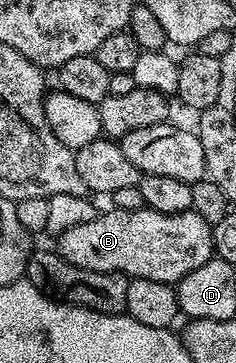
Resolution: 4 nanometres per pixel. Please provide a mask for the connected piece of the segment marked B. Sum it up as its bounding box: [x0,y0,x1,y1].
[55,207,214,285]

